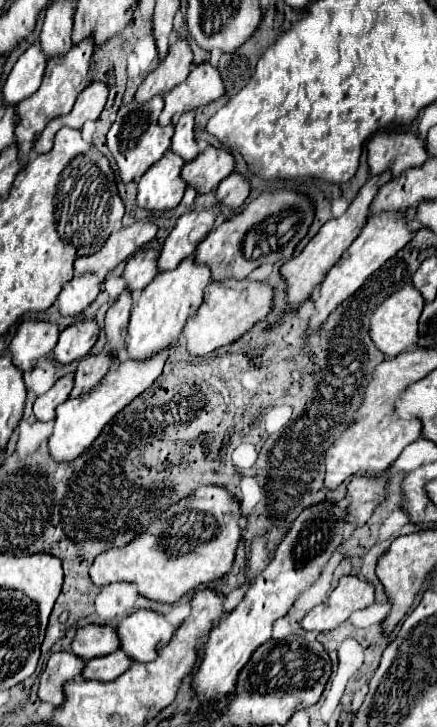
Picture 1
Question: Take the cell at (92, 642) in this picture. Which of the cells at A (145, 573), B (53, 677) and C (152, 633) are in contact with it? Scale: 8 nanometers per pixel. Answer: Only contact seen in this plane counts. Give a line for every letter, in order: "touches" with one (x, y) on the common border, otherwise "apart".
A: apart
B: touches (76, 655)
C: touches (118, 637)

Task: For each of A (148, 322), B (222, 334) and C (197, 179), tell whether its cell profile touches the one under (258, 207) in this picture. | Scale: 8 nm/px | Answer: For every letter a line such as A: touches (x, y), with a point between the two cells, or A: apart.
A: touches (203, 265)
B: touches (230, 278)
C: apart

